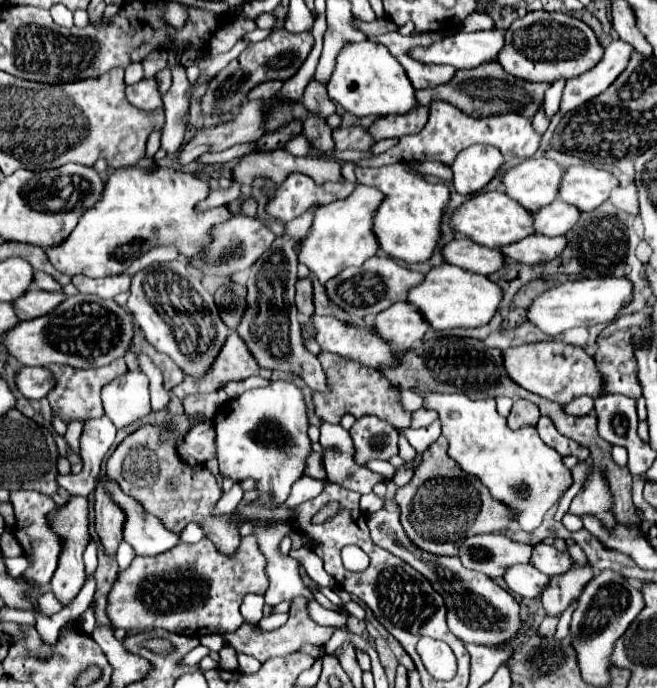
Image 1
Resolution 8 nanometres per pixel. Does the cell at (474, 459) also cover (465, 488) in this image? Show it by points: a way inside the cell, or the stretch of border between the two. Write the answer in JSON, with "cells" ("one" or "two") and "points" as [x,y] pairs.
{"cells":"two","points":[[448,451],[449,456],[456,460],[457,464],[466,473],[469,473],[470,476],[476,476],[481,480],[492,496]]}

